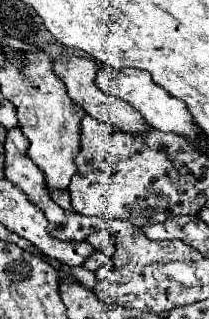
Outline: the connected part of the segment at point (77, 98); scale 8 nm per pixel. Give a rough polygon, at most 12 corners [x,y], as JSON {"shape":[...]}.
{"shape":[[55,60],[69,98],[89,116],[123,132],[153,128],[125,100],[95,86],[97,64]]}

